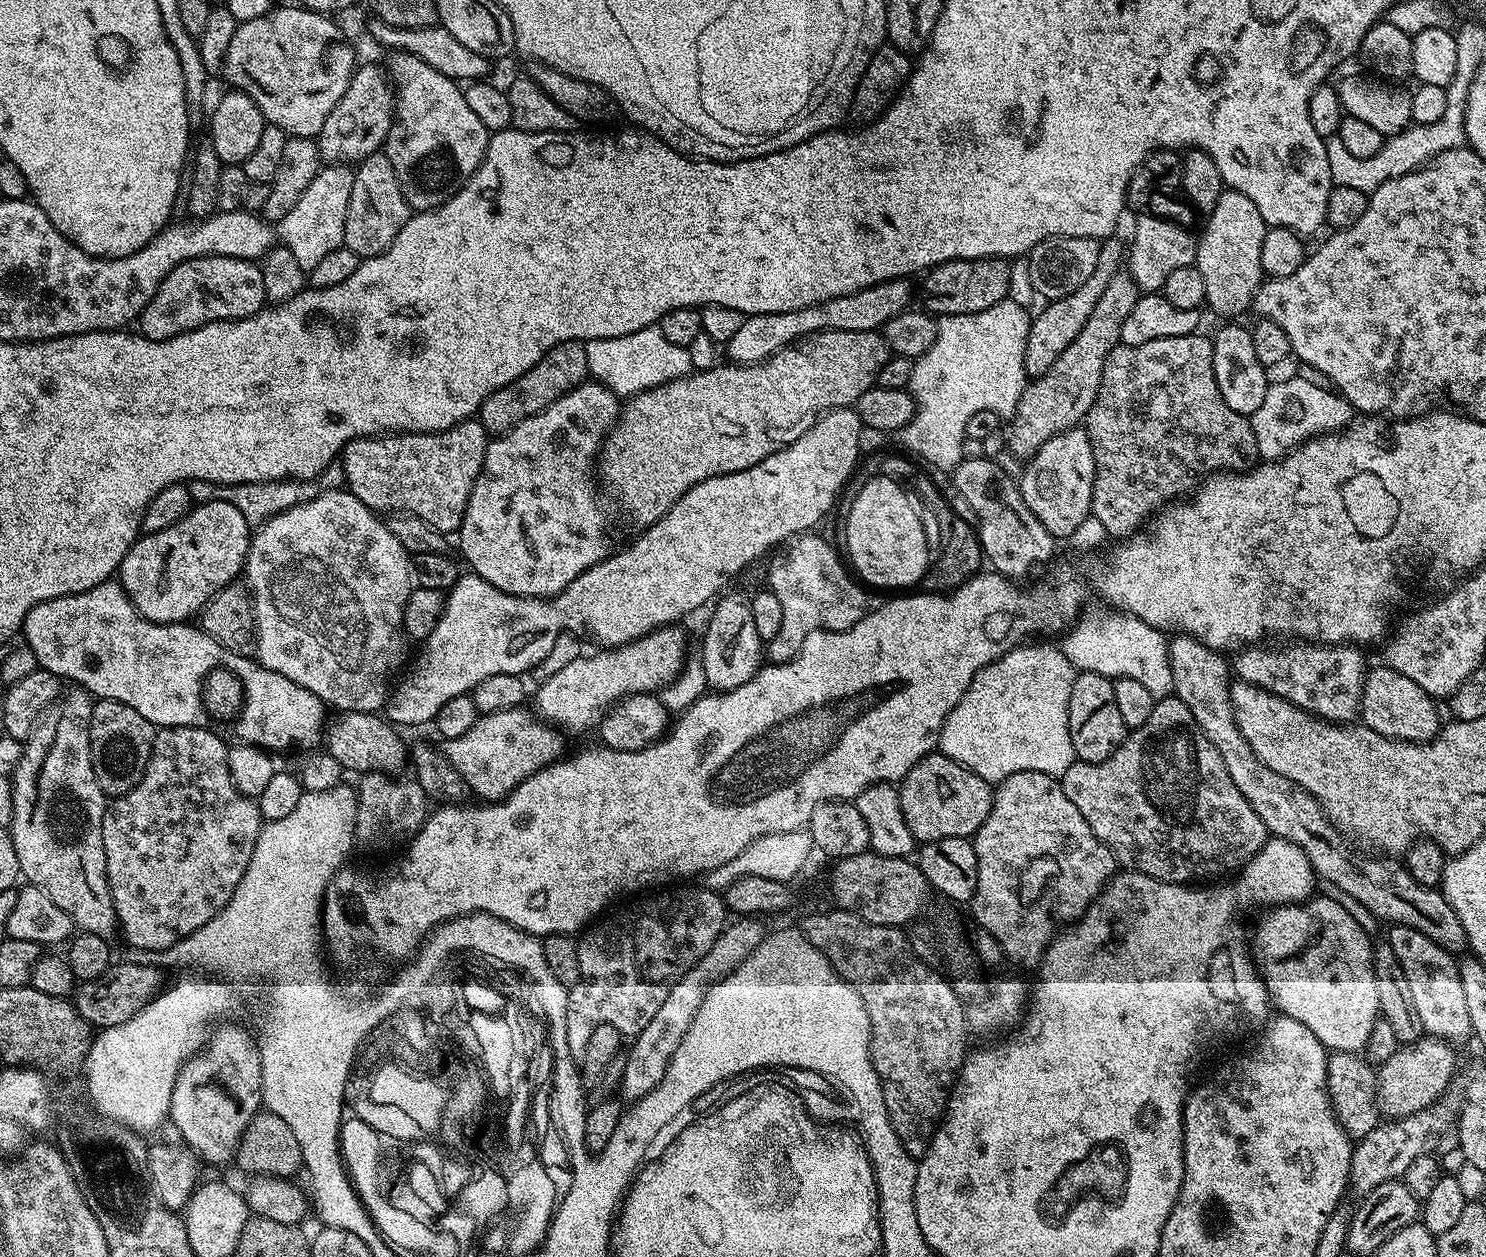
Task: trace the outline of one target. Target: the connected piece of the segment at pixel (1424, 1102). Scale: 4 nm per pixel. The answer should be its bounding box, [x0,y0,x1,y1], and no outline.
[1376,1034,1456,1121]

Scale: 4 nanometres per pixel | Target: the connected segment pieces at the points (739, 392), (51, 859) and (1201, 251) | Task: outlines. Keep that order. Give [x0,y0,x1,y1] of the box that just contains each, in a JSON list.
[[598,328,890,530],[10,704,118,938],[1195,190,1266,318]]

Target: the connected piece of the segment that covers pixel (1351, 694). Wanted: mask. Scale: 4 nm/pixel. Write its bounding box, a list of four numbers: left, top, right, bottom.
[1230,642,1364,722]

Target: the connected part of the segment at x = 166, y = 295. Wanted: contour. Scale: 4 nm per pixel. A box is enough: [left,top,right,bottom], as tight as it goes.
[138,256,265,340]

